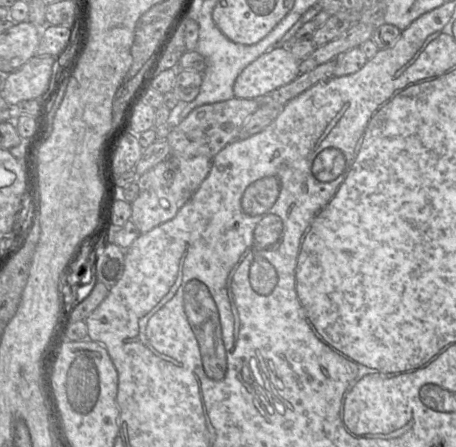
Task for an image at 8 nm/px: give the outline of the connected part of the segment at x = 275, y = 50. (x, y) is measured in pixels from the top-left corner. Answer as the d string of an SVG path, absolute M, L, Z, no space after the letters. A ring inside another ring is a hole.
M275 45L246 66L233 85L236 98L255 99L299 75L299 61L287 46Z

